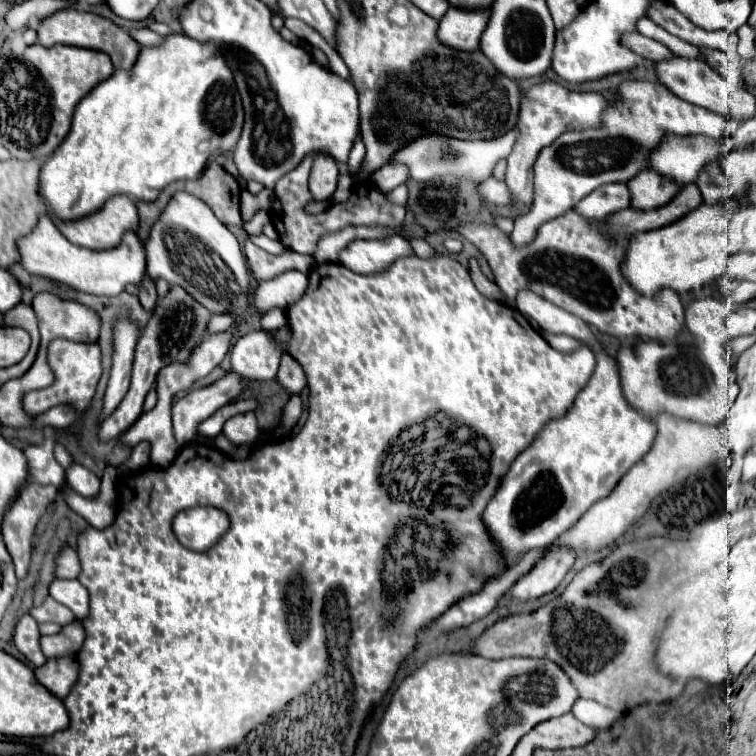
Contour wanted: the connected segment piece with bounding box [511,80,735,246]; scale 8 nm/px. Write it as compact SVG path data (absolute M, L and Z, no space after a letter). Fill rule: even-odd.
M641 80L625 82L619 86L619 94L625 100L611 102L609 110L605 110L605 128L565 132L551 146L545 146L537 154L533 166L533 208L514 221L511 242L515 242L515 246L529 244L541 224L569 212L583 196L587 196L595 188L609 182L627 182L629 178L633 178L647 166L647 154L653 150L653 146L659 144L665 132L679 136L705 134L711 138L721 138L735 132L735 126L725 116L679 100L663 84L649 84Z

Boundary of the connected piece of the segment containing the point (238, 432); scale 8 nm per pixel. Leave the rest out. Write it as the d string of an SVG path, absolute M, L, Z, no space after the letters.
M243 412L225 422L223 436L227 436L233 444L253 444L259 436L255 412Z

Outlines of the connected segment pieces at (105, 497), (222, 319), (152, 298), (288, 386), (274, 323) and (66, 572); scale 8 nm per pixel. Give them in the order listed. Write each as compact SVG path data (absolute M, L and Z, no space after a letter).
M108 466L105 468L101 477L101 492L97 498L93 500L87 500L83 496L79 496L77 492L67 492L65 494L65 500L67 504L77 512L81 514L91 526L95 528L107 528L113 524L115 520L115 514L113 514L113 498L116 497L115 482L119 474L119 470L116 467Z
M211 316L211 320L209 320L209 334L215 334L215 332L225 332L225 330L229 330L229 326L231 326L231 322L233 322L233 316Z
M145 276L141 286L139 286L139 302L145 310L153 310L153 306L157 304L157 292L155 292L155 284Z
M288 354L282 356L282 363L279 366L279 372L277 372L277 380L283 384L283 388L289 394L297 394L307 386L305 370L301 366L297 366L297 362Z
M271 308L269 312L263 314L261 318L263 330L273 330L273 328L281 328L287 324L287 316L285 316L285 308Z
M65 548L61 550L59 558L57 558L57 578L77 578L81 572L81 564L79 564L79 556L73 548Z

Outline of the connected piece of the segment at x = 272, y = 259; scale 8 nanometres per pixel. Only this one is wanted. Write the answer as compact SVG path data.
M251 240L245 242L245 256L249 258L251 272L257 280L269 280L285 270L295 270L295 268L307 274L315 264L313 256L301 256L297 252L289 252L289 256L273 256L257 248Z

